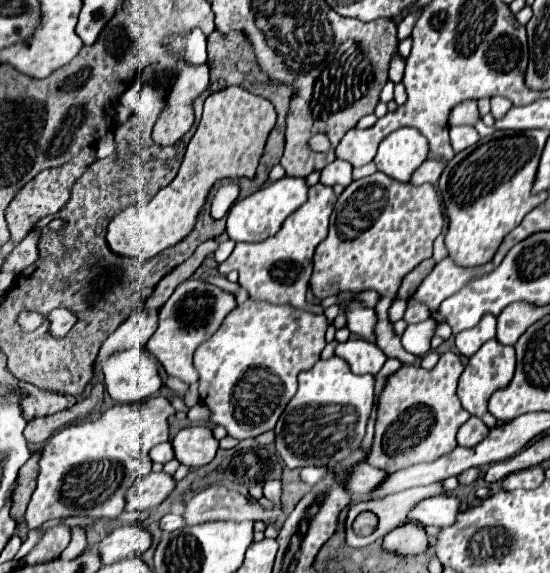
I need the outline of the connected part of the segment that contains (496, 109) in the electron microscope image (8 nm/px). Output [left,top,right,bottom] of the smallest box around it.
[491,96,513,120]

